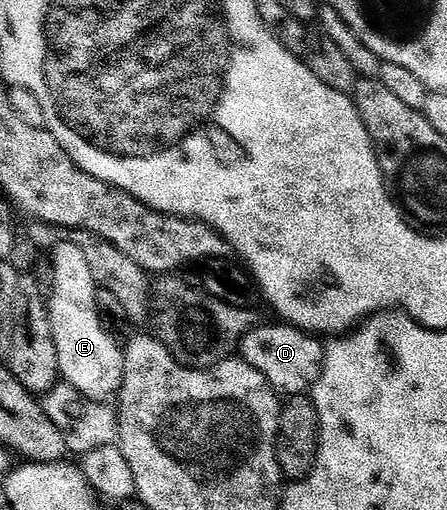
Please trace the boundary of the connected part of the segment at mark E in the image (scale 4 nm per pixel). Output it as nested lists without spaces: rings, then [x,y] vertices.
[[[70,243],[56,245],[51,249],[52,256],[52,296],[47,297],[48,317],[52,323],[54,346],[58,350],[58,366],[63,383],[74,386],[87,399],[107,401],[107,396],[115,397],[124,381],[124,350],[121,341],[106,331],[98,318],[96,305],[97,282],[90,274],[90,266],[78,246]]]

